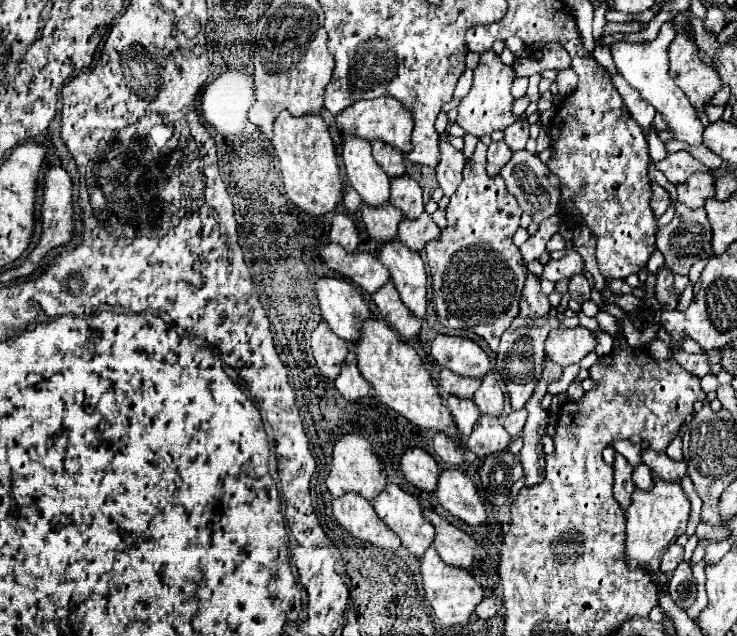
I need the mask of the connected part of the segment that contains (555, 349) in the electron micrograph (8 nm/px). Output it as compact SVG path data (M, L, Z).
M583 326L551 330L545 342L545 352L551 362L559 366L579 364L597 346L597 338Z

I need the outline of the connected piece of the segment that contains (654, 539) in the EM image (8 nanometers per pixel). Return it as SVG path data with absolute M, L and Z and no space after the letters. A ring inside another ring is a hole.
M655 474L653 478L653 490L635 490L635 496L631 496L631 506L627 510L627 560L637 560L643 568L645 564L651 566L653 572L659 572L659 562L667 546L671 546L681 534L685 534L685 526L689 520L689 500L681 488L679 482L663 480Z

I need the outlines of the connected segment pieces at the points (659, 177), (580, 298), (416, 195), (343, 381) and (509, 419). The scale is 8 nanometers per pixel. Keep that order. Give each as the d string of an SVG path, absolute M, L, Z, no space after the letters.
M651 161L648 167L648 171L651 177L653 178L654 182L657 182L659 185L665 188L668 192L671 192L671 200L673 200L673 204L675 204L675 202L677 202L677 194L676 194L675 185L671 184L671 182L669 182L667 178L665 178L665 176L661 172L656 170L655 162Z
M575 274L575 276L571 276L569 294L571 294L571 298L577 300L579 304L583 304L585 300L591 300L591 286L589 286L589 280L585 278L585 274Z
M403 174L401 178L391 178L391 200L393 206L397 206L403 216L407 218L419 218L423 212L423 192L421 186Z
M353 350L347 354L341 374L335 378L335 388L343 394L345 400L351 400L351 402L357 402L369 392L369 382L361 376L357 368L357 354Z
M517 410L517 412L511 412L509 416L503 418L503 428L515 438L523 432L523 424L525 424L525 418L527 418L527 410Z

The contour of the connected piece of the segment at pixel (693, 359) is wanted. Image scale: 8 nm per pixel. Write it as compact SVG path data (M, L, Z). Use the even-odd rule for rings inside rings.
M683 350L675 352L675 360L679 364L683 364L683 368L687 372L693 372L693 376L705 376L709 372L709 356L708 354L685 354Z

